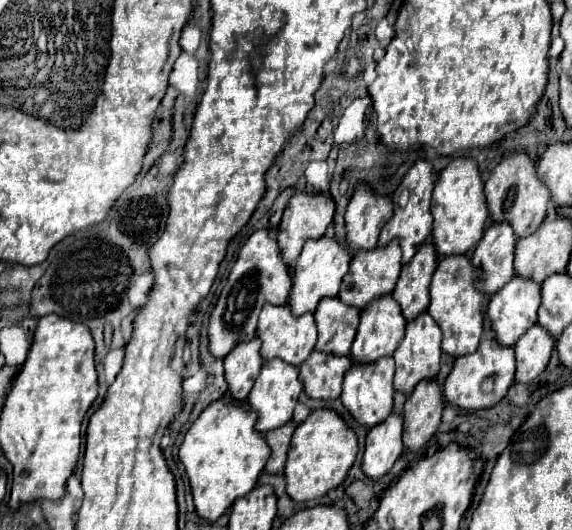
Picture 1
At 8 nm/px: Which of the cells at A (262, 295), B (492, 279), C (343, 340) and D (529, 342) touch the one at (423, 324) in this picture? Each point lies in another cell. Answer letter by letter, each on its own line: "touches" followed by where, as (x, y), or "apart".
A: apart
B: apart
C: apart
D: apart

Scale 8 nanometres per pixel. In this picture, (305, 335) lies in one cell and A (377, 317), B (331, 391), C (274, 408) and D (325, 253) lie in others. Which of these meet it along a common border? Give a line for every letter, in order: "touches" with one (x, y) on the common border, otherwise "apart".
A: apart
B: touches (307, 357)
C: touches (283, 360)
D: touches (296, 314)

